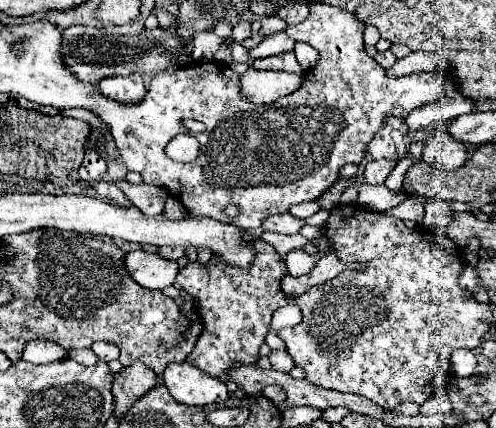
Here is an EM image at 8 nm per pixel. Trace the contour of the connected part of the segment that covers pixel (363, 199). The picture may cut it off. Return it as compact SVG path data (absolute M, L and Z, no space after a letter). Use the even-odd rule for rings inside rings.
M350 178L352 186L358 188L358 206L374 210L374 212L386 212L388 208L398 206L404 202L410 194L404 192L392 192L384 184L382 186L372 186L368 182L362 182L358 178Z

